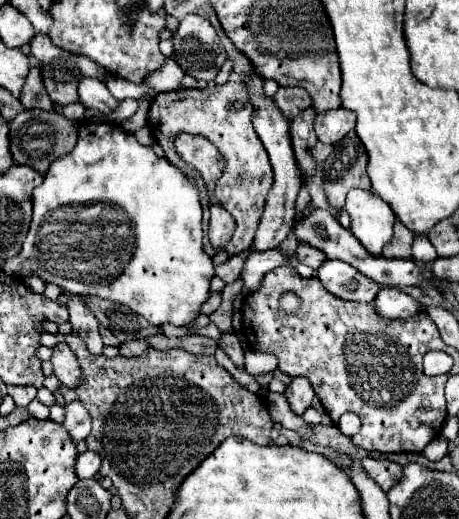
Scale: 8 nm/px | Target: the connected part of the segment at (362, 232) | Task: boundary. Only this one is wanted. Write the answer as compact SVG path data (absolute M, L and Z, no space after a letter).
M354 188L346 196L344 210L350 214L352 234L370 254L380 254L392 238L392 226L396 222L392 208L374 192Z

